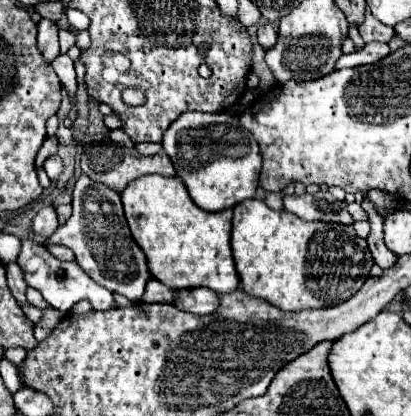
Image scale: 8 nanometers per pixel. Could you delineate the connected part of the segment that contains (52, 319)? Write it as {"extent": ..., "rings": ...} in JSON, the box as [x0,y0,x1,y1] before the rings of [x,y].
{"extent":[34,309,64,341],"rings":[[[44,309],[44,313],[42,313],[42,319],[36,323],[36,327],[34,327],[34,335],[36,335],[36,339],[38,341],[42,341],[42,339],[46,339],[48,337],[48,333],[58,325],[58,321],[64,317],[64,313],[58,313],[56,309]]]}

